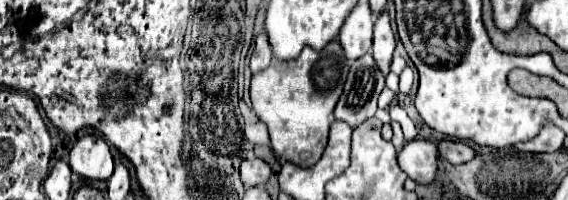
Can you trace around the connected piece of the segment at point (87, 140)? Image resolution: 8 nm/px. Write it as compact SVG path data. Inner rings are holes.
M96 135L78 139L70 151L70 169L84 179L106 181L114 171L114 161L106 141Z

